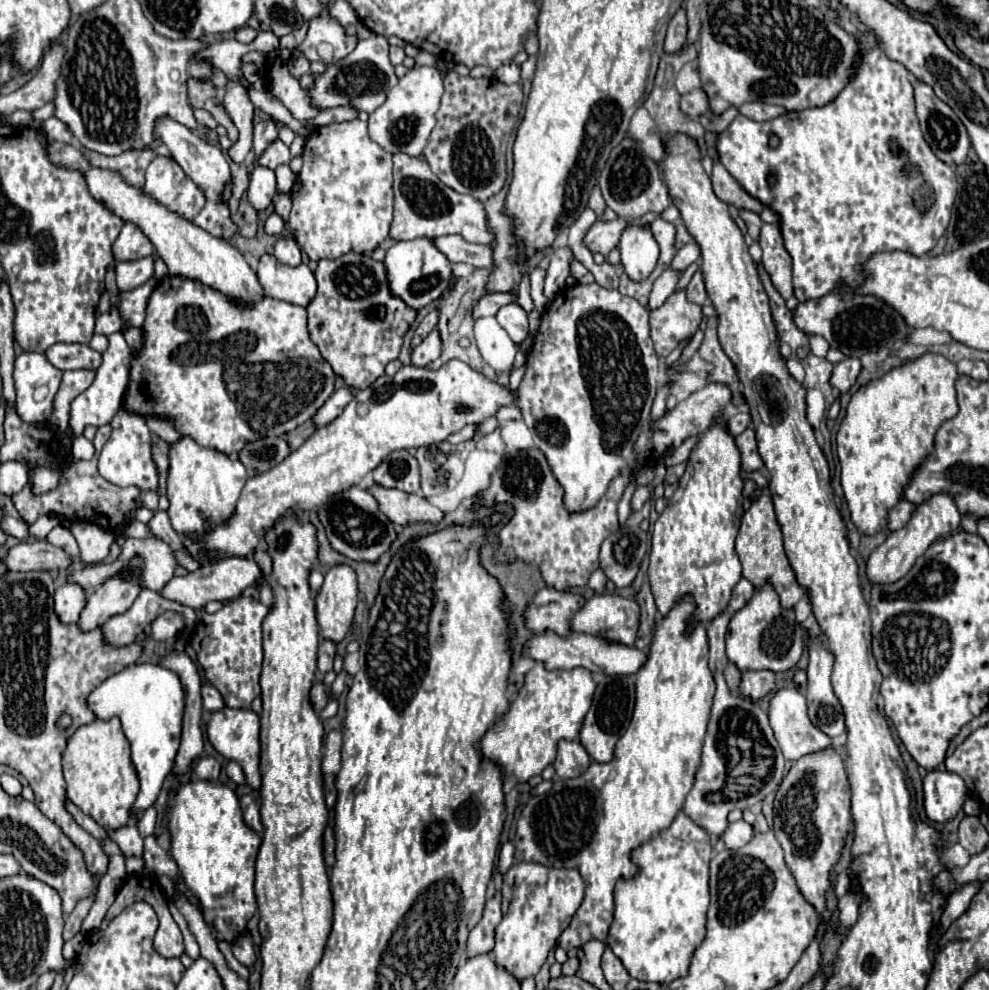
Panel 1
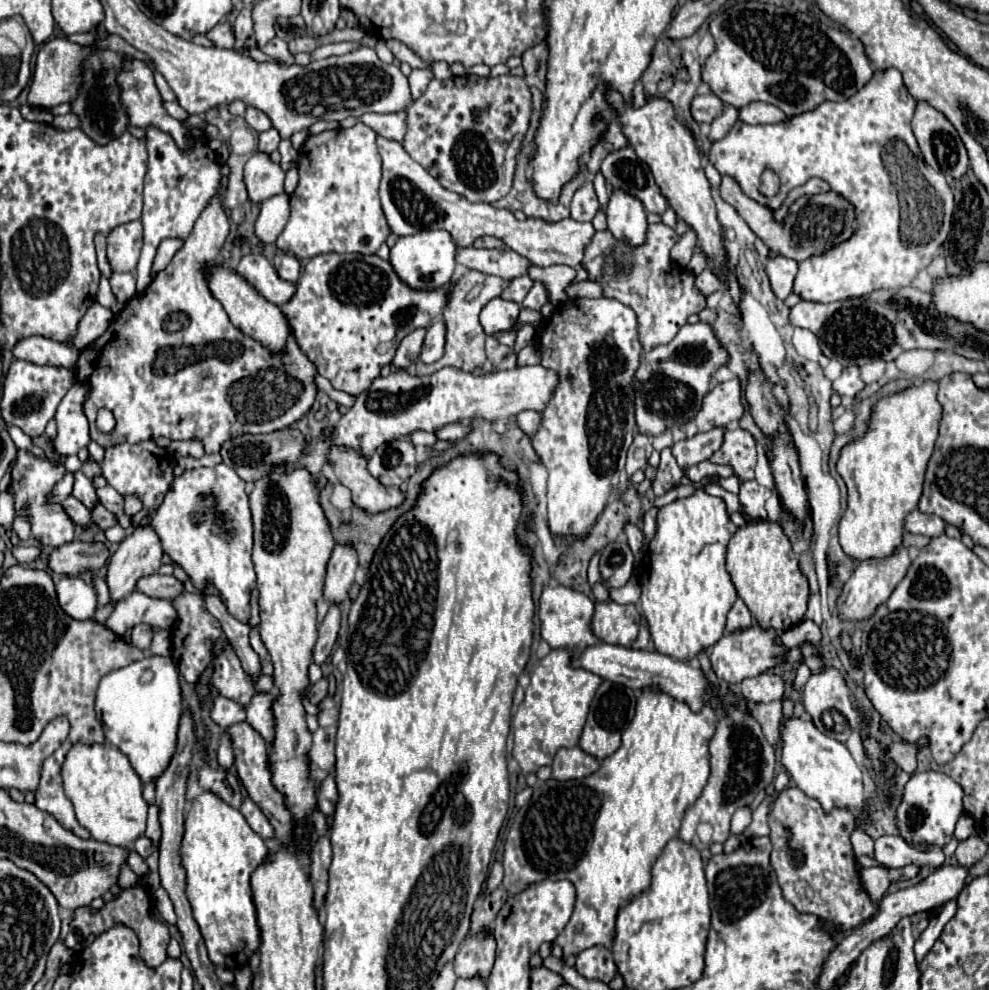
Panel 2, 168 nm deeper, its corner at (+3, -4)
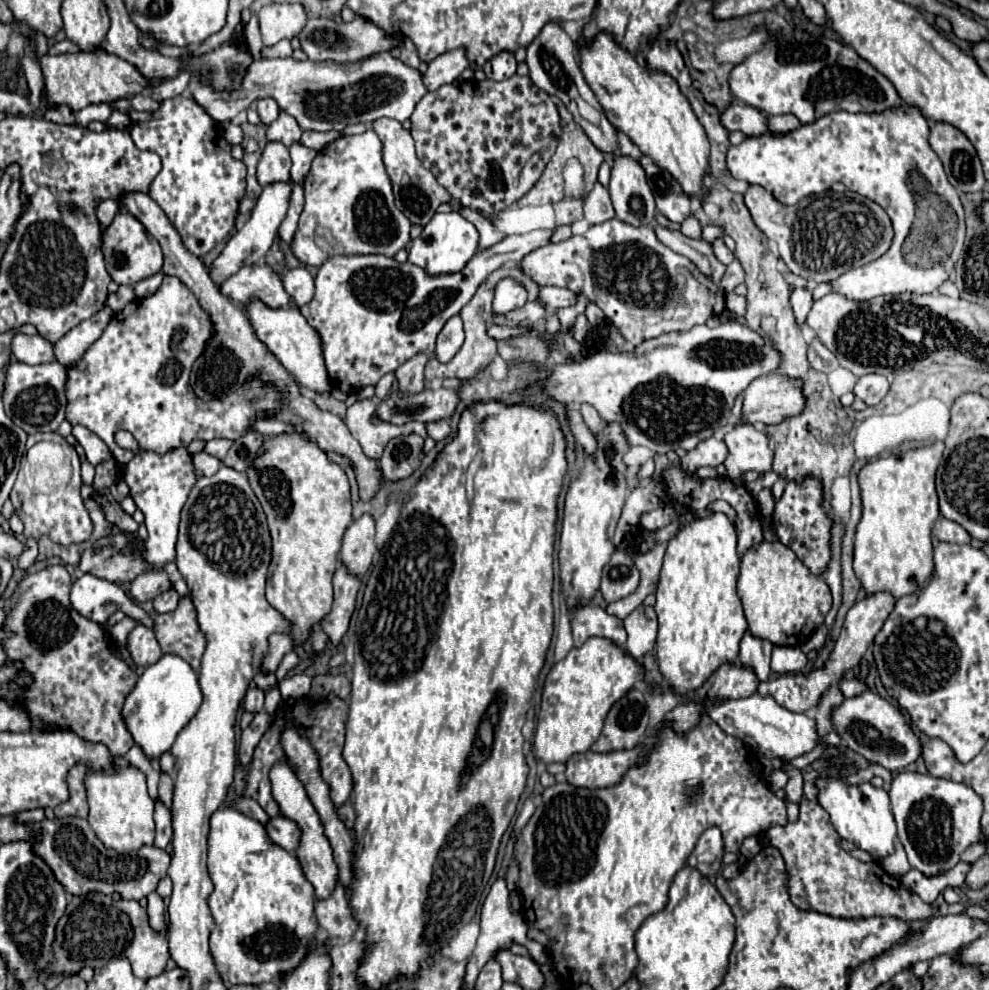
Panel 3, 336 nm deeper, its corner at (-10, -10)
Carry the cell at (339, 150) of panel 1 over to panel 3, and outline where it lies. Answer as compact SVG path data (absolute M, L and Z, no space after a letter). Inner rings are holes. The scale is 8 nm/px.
M367 130L357 136L341 136L329 146L325 146L313 160L313 172L307 174L305 182L305 208L301 212L299 228L295 232L295 238L291 242L291 252L301 264L307 266L321 266L327 258L345 254L383 254L383 256L395 256L401 248L407 246L411 224L403 216L403 212L397 210L393 192L391 192L391 180L387 176L385 164L383 164L383 144L379 142L377 134L373 130Z

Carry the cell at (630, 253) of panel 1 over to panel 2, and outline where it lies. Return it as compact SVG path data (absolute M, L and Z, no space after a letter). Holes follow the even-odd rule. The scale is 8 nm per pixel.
M612 190L606 206L608 230L618 240L628 240L632 246L640 246L646 240L646 210L644 204L628 192Z

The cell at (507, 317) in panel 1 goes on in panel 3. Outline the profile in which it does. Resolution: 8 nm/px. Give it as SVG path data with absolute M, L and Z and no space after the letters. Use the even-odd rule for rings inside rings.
M505 278L495 288L495 300L493 300L493 312L495 314L507 314L511 310L521 308L527 302L527 292L523 286L519 286L515 280Z

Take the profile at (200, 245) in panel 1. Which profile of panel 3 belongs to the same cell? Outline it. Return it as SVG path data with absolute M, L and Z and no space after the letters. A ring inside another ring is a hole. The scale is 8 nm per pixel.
M251 300L247 304L247 316L257 338L267 346L267 350L283 364L283 368L295 376L301 386L307 386L315 392L331 390L331 380L327 378L319 334L307 324L299 308L269 308L261 300Z

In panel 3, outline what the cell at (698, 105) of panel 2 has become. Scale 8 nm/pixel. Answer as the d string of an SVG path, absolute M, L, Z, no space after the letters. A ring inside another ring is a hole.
M731 102L719 116L721 124L725 130L733 132L733 130L741 130L747 136L759 136L759 134L767 134L767 118L755 110L753 106L741 104L741 102Z

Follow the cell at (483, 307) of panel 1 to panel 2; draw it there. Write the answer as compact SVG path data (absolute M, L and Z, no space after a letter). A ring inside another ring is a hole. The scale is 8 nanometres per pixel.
M520 276L520 278L514 278L512 284L500 294L504 300L514 300L514 302L522 302L526 298L526 292L532 288L532 280L530 276Z

